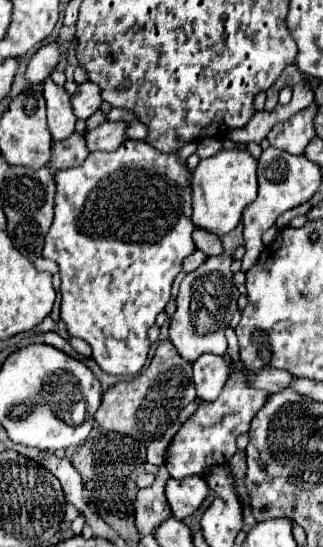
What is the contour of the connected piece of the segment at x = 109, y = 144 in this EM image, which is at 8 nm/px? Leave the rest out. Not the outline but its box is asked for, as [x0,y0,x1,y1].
[84,123,126,151]

